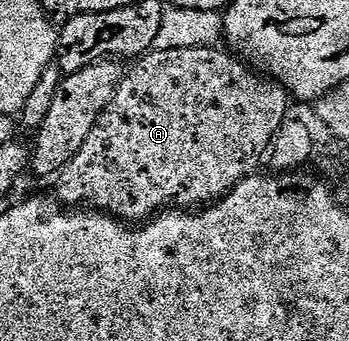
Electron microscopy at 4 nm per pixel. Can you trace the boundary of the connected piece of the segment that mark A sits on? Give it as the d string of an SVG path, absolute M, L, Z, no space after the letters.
M218 46L198 47L197 49L165 49L164 51L150 50L146 55L134 60L126 68L123 80L119 82L117 93L113 93L113 101L97 117L97 125L93 125L85 145L81 145L81 153L65 165L65 169L59 172L55 191L58 202L63 205L82 205L87 209L94 209L116 219L122 219L131 225L139 225L144 221L160 214L164 209L202 209L212 203L218 203L225 198L237 184L247 176L256 174L259 167L265 163L265 156L270 152L271 142L275 140L275 134L281 129L281 125L289 117L287 102L289 96L280 83L274 79L252 69L242 58L236 57L230 50L219 51Z

